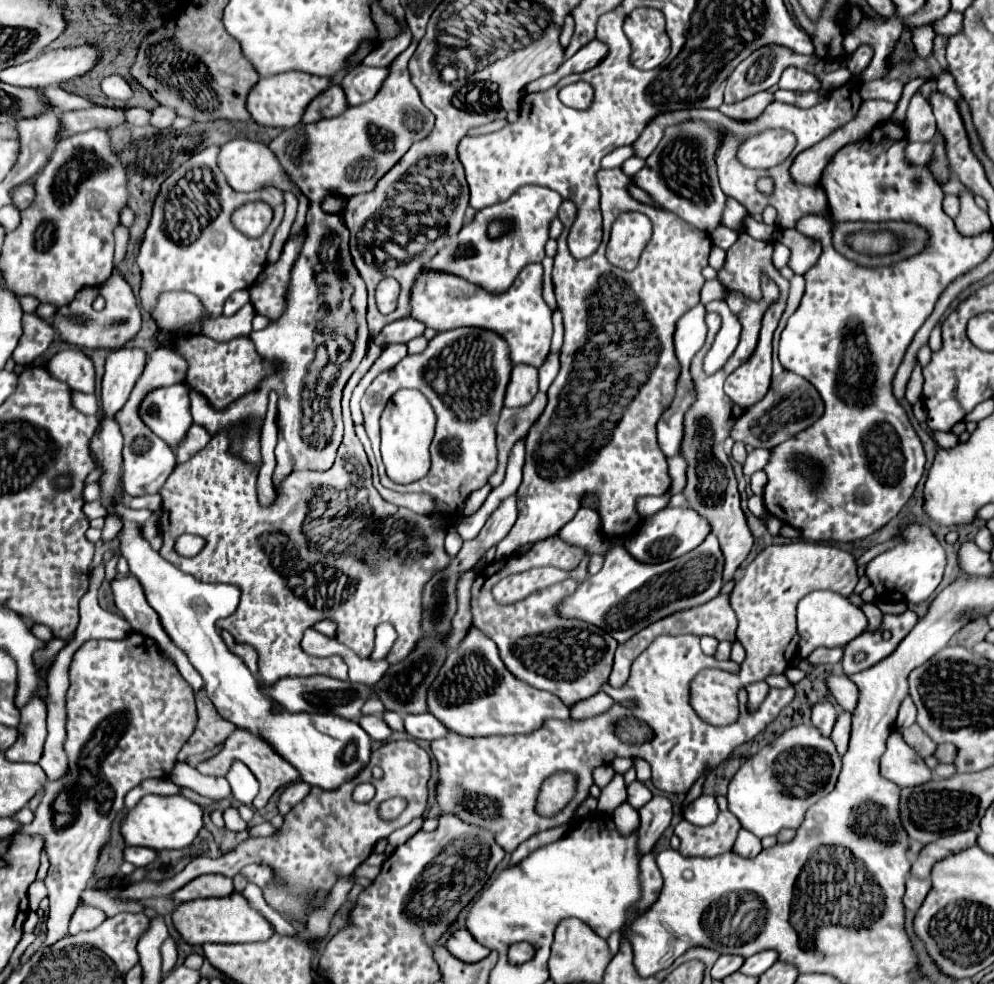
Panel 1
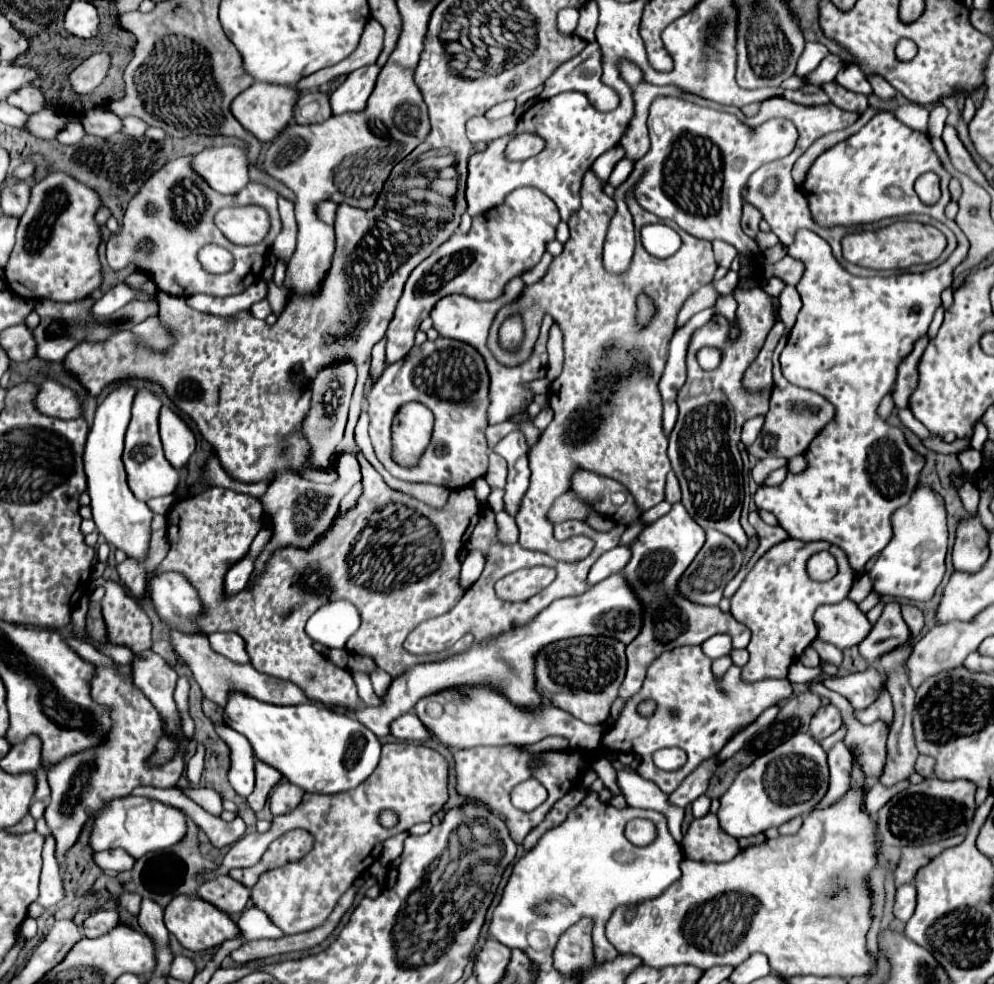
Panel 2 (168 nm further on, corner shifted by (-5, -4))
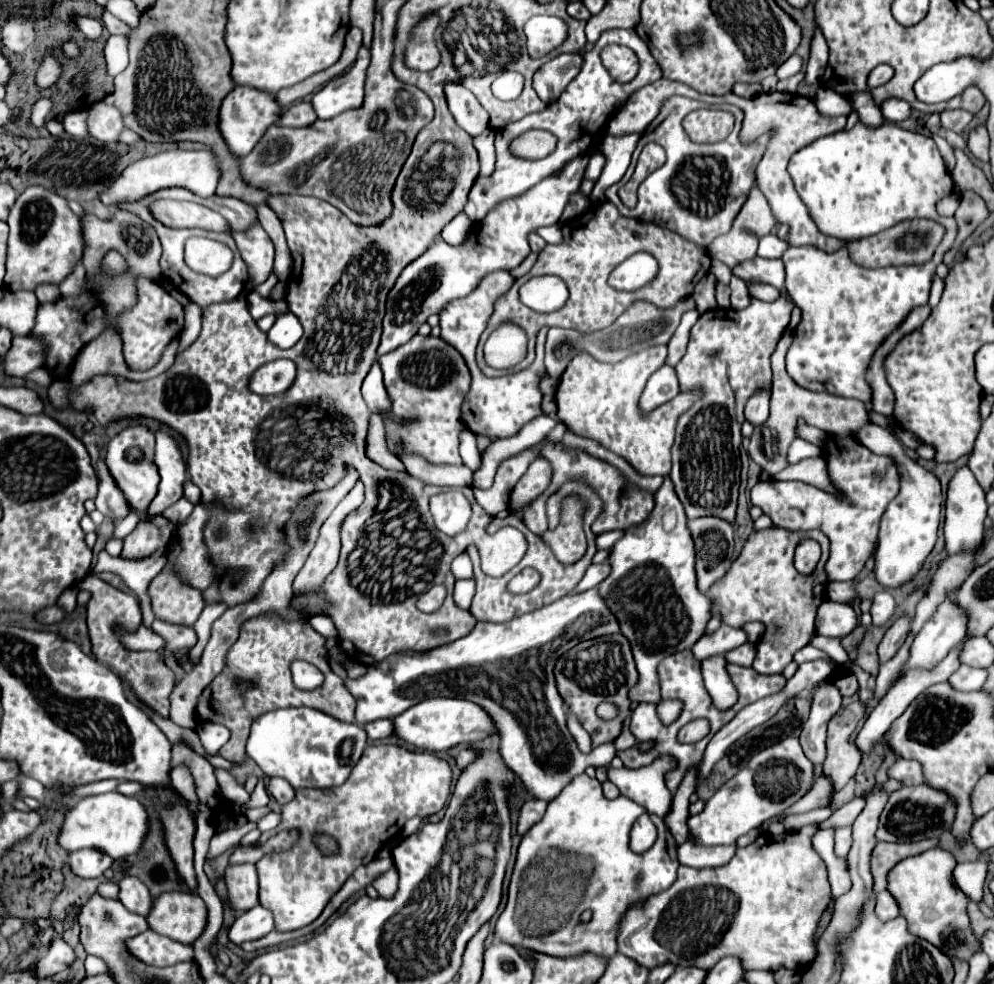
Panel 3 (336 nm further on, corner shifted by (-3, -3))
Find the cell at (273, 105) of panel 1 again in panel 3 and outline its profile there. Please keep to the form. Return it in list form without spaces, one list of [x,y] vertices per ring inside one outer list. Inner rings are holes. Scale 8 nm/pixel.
[[[234,87],[220,105],[220,121],[218,121],[220,133],[230,153],[236,157],[248,155],[254,149],[254,145],[262,139],[266,129],[278,121],[278,113],[280,105],[276,103],[274,95],[268,95],[254,87]]]

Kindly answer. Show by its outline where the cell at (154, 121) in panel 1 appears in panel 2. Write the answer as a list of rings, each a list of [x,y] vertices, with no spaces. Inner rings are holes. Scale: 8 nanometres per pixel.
[[[126,116],[126,118],[122,118],[122,122],[124,122],[122,132],[128,134],[128,136],[134,136],[134,138],[144,136],[144,132],[148,130],[148,124],[146,124],[144,120],[140,120],[140,118],[130,118],[130,116]]]

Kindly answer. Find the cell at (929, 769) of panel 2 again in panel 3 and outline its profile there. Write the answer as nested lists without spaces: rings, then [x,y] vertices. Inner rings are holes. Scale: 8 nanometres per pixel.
[[[898,759],[888,769],[888,777],[900,781],[902,785],[918,785],[918,783],[922,783],[922,767],[916,761]]]

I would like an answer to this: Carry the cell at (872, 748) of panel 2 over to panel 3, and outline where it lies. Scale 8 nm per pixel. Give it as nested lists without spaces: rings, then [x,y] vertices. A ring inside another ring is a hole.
[[[954,647],[950,653],[948,653],[948,657],[942,661],[942,665],[938,665],[938,669],[932,669],[930,673],[918,673],[918,669],[914,669],[914,673],[906,673],[906,677],[902,677],[902,681],[898,681],[898,685],[894,685],[886,695],[884,695],[884,699],[878,703],[878,707],[872,711],[872,715],[868,717],[868,721],[866,721],[866,725],[864,725],[864,729],[862,729],[862,733],[858,735],[858,747],[860,747],[860,751],[862,753],[866,753],[866,751],[870,751],[872,749],[872,745],[874,745],[874,741],[878,741],[878,737],[882,737],[888,729],[890,729],[890,725],[892,725],[892,721],[896,721],[896,717],[900,717],[904,711],[906,711],[906,707],[910,705],[910,701],[914,701],[922,691],[926,691],[930,685],[934,685],[934,683],[942,683],[942,681],[948,681],[948,677],[954,673],[954,669],[958,669],[960,665],[958,665],[958,647]]]

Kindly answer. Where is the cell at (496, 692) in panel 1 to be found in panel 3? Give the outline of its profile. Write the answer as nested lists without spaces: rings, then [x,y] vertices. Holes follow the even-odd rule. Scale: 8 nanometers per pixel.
[[[446,697],[420,701],[418,705],[406,709],[406,713],[394,717],[392,723],[394,723],[394,735],[398,739],[432,753],[442,753],[464,741],[480,741],[482,737],[488,737],[490,733],[496,731],[494,723],[490,721],[490,715],[482,707],[466,699],[446,699]]]

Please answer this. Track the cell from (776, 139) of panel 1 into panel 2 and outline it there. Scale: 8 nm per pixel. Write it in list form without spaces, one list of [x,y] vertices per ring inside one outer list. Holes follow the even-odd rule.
[[[658,98],[650,108],[648,130],[652,148],[644,158],[640,158],[640,162],[636,162],[634,172],[628,176],[628,180],[616,188],[614,200],[618,204],[618,210],[624,212],[628,190],[636,190],[636,202],[644,210],[656,214],[658,218],[672,218],[688,234],[704,240],[724,240],[744,256],[758,254],[756,242],[748,238],[740,228],[740,214],[742,214],[740,192],[754,170],[758,170],[766,162],[780,160],[794,150],[798,140],[796,126],[786,120],[768,120],[758,128],[750,128],[738,122],[736,116],[726,112],[702,108],[678,98]]]

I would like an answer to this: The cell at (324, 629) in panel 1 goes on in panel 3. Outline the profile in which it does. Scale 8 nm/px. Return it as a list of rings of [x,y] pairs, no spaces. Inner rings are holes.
[[[316,615],[316,617],[310,617],[308,619],[310,627],[314,631],[318,631],[322,637],[338,637],[338,631],[336,631],[336,625],[332,619],[324,617],[324,615]]]

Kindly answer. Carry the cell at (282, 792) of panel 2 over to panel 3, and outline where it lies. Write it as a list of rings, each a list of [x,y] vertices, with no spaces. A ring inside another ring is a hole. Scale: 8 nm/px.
[[[270,777],[268,779],[268,791],[272,793],[272,797],[280,803],[280,805],[286,805],[288,801],[294,799],[294,787],[290,787],[290,783],[286,779],[280,779],[280,777]]]

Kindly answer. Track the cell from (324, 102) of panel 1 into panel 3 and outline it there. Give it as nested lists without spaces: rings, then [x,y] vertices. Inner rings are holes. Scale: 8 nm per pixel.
[[[302,101],[302,103],[292,105],[288,111],[282,111],[280,119],[278,119],[278,125],[282,125],[282,127],[308,127],[316,119],[318,117],[316,117],[312,105]]]

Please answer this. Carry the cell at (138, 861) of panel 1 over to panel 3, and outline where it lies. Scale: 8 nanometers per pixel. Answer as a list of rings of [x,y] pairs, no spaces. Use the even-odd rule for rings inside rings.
[[[82,849],[68,855],[70,871],[80,879],[96,879],[112,865],[112,859],[96,849]]]

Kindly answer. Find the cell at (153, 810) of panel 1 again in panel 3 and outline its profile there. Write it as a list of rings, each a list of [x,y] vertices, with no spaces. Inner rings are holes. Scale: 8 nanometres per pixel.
[[[118,791],[102,793],[102,795],[90,795],[74,803],[64,813],[64,823],[58,833],[58,845],[66,851],[78,851],[78,849],[98,849],[114,859],[132,855],[140,849],[142,839],[148,833],[148,815],[140,801],[134,797],[126,797]]]

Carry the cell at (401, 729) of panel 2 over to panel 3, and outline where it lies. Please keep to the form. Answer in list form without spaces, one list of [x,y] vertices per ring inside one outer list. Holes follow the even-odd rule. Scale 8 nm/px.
[[[372,721],[364,725],[364,731],[370,741],[378,741],[384,737],[390,737],[390,721]]]

